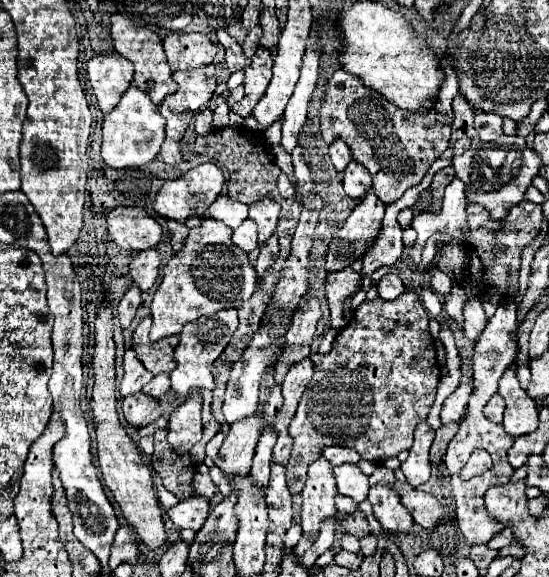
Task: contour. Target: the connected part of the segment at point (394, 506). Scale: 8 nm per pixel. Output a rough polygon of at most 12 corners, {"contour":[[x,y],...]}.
{"contour":[[370,488],[374,518],[388,532],[408,534],[414,520],[394,488]]}

